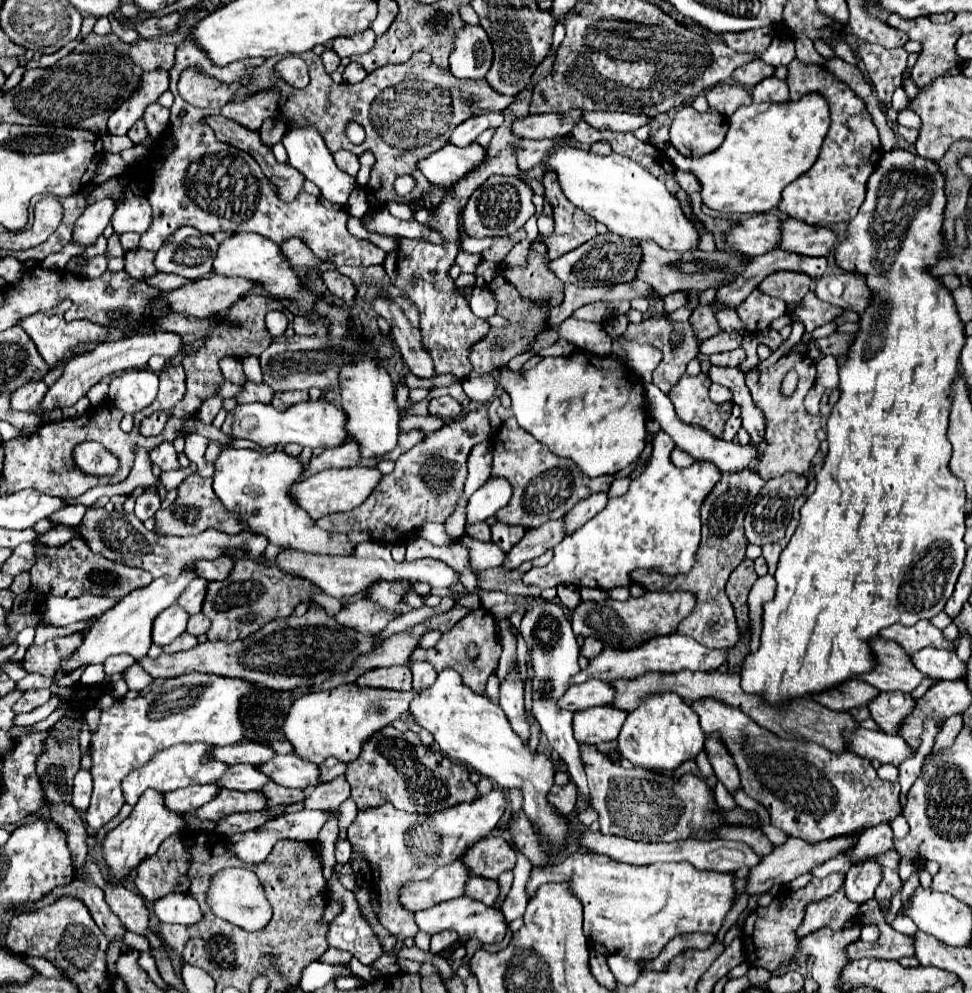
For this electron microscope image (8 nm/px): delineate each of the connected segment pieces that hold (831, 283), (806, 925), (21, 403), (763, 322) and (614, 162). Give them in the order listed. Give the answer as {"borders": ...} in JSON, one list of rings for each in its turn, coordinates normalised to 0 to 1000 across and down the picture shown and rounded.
{"borders":[[[[865,275],[865,277],[847,277],[843,283],[841,283],[841,289],[838,289],[838,297],[855,307],[861,307],[865,311],[876,311],[876,313],[882,313],[882,315],[888,315],[892,311],[892,307],[896,305],[896,289],[892,287],[892,279],[886,277],[886,275]]],[[[867,895],[859,897],[851,905],[845,905],[841,909],[834,909],[828,919],[828,927],[820,936],[820,944],[828,944],[834,938],[841,938],[845,934],[855,934],[855,936],[865,936],[869,927],[882,921],[886,911],[873,909]]],[[[44,384],[28,386],[28,388],[20,390],[11,398],[11,412],[13,414],[26,414],[32,418],[42,418],[40,416],[40,404],[44,404],[46,394],[48,394],[48,388]]],[[[777,291],[756,313],[766,327],[766,333],[777,337],[779,333],[791,331],[793,323],[810,313],[810,307],[799,299],[789,299],[783,291]]],[[[575,148],[565,156],[563,168],[573,174],[581,198],[612,219],[624,231],[645,241],[670,241],[688,253],[717,253],[719,233],[701,210],[694,196],[686,192],[680,180],[670,176],[664,168],[639,156],[610,156],[594,148]]]]}

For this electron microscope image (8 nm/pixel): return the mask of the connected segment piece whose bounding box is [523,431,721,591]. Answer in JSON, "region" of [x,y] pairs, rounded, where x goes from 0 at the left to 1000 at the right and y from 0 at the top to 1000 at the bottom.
{"region":[[[678,434],[672,444],[672,460],[664,474],[649,484],[647,494],[639,501],[631,501],[618,517],[606,523],[590,539],[581,541],[569,553],[569,563],[561,571],[546,571],[546,575],[538,579],[538,587],[552,589],[555,593],[583,587],[629,595],[633,591],[649,589],[649,577],[653,573],[682,579],[709,577],[721,547],[719,513],[742,476],[729,466],[713,466],[705,472],[697,472],[690,464],[690,454],[690,440]]]}

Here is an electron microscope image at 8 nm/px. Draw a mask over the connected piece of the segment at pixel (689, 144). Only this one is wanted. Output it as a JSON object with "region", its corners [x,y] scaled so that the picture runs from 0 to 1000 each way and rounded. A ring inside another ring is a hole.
{"region":[[[711,106],[701,108],[690,124],[690,146],[707,158],[721,158],[736,152],[748,136],[748,120],[738,112],[717,114]]]}

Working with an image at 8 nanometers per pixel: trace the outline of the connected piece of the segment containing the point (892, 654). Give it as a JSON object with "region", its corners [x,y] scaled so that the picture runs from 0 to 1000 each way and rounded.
{"region":[[[904,641],[896,648],[896,652],[902,660],[904,670],[900,672],[900,676],[884,680],[884,684],[900,690],[904,696],[937,698],[954,682],[945,678],[941,670],[937,670],[937,662],[921,646]]]}

